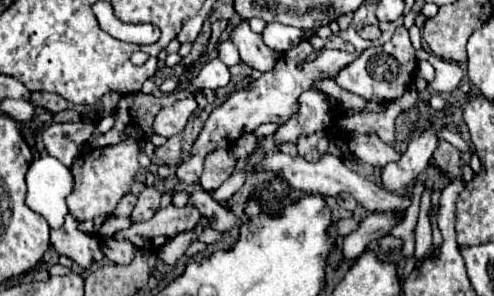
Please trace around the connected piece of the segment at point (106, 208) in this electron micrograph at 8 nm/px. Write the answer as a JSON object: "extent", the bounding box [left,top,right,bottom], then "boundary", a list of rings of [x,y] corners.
{"extent":[70,137,140,221],"boundary":[[[128,137],[126,141],[102,149],[88,149],[74,162],[71,172],[74,178],[70,215],[76,221],[94,219],[98,215],[112,215],[116,203],[130,191],[134,175],[140,169],[140,137]]]}

